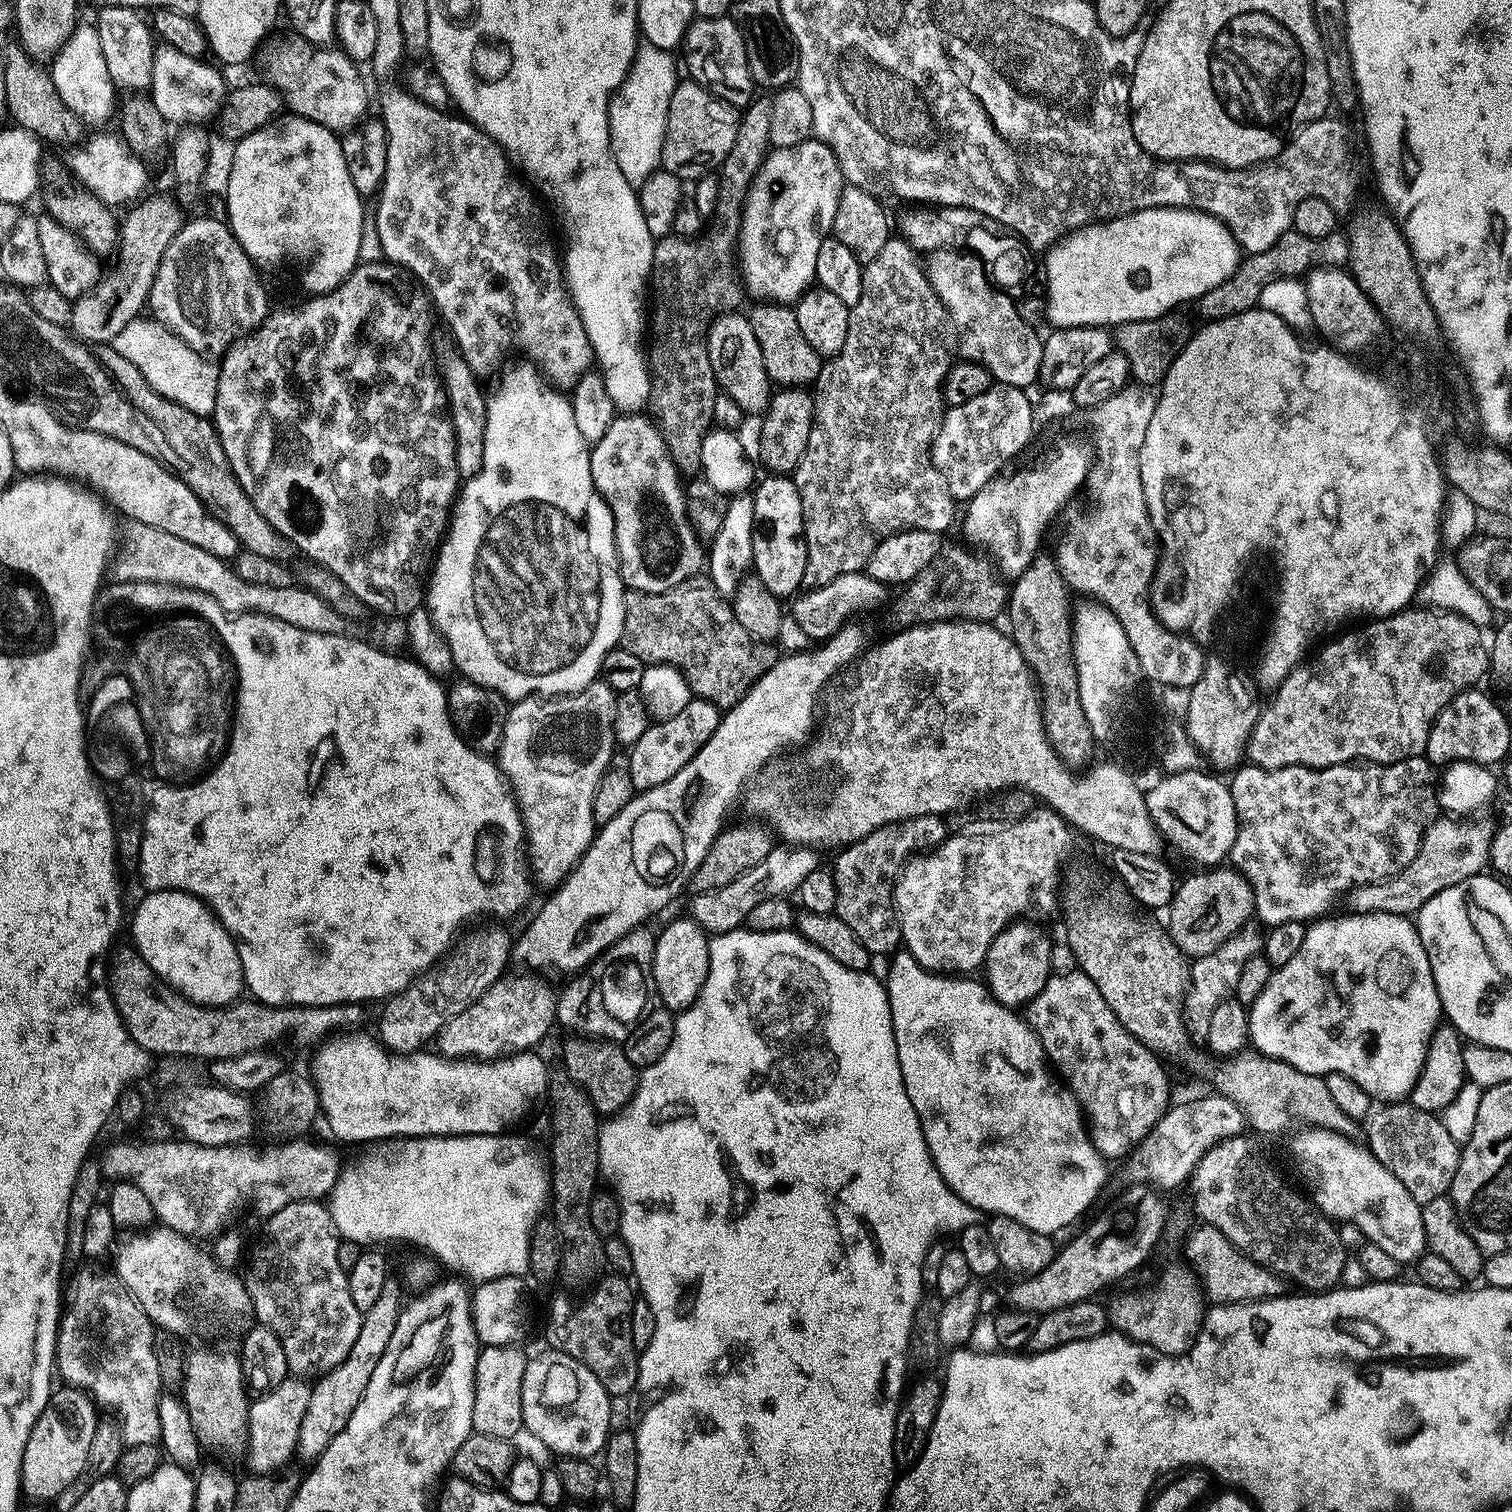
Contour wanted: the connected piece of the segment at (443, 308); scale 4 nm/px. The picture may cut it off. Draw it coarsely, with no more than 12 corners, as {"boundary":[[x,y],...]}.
{"boundary":[[380,96],[385,261],[480,370],[594,357],[543,203],[471,120]]}

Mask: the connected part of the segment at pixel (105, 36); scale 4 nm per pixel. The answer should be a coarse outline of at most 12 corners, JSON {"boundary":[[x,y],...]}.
{"boundary":[[137,9],[94,17],[120,90],[152,86],[158,44]]}

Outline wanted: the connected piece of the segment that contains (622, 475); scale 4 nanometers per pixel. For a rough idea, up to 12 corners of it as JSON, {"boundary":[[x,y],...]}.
{"boundary":[[617,415],[591,445],[625,589],[705,567],[659,427]]}

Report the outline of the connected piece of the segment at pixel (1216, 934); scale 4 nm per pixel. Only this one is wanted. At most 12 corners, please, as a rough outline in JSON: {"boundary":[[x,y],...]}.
{"boundary":[[1231,866],[1181,879],[1166,929],[1185,957],[1218,950],[1253,919]]}

